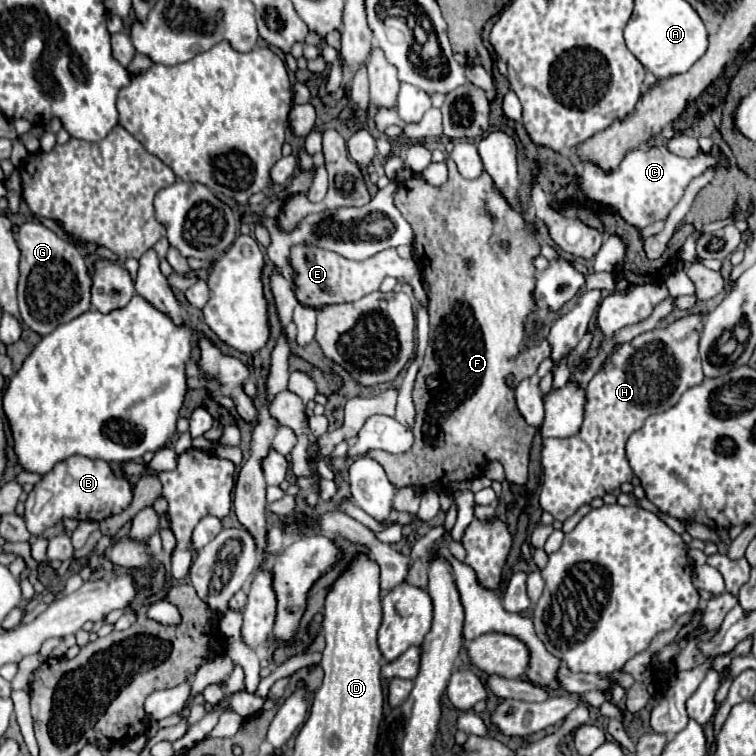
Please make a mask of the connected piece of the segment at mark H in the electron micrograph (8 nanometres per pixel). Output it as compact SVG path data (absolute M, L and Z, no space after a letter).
M691 313L665 327L655 327L653 331L647 331L615 349L615 353L603 363L601 371L597 371L597 375L587 385L585 421L581 425L581 431L569 439L543 439L543 449L541 449L543 481L539 487L539 505L543 511L549 511L557 521L565 521L581 505L591 503L591 499L603 497L605 493L611 493L619 489L623 483L629 483L633 479L633 471L625 455L625 443L629 435L641 429L647 417L665 413L667 409L675 407L679 397L687 389L701 385L705 379L701 371L701 357L697 351L701 329L703 329L701 313Z

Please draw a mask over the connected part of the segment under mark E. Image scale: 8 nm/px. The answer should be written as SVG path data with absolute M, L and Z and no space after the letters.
M293 245L291 247L291 267L295 271L293 277L293 287L295 287L295 297L301 305L313 307L313 309L323 309L327 305L337 305L337 303L351 303L361 299L363 295L369 295L379 289L381 281L391 275L391 277L405 277L407 281L415 275L413 261L397 257L395 249L385 249L379 251L377 255L365 259L365 261L351 261L345 259L333 251L319 249L313 245Z

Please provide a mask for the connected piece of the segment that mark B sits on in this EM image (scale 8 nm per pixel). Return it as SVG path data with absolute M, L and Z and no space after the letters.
M79 455L69 457L67 461L55 465L53 471L43 475L39 487L51 491L51 499L43 505L43 509L39 513L31 511L33 493L25 501L23 517L27 523L27 531L31 535L41 535L47 527L51 527L53 523L57 523L63 517L71 517L71 519L79 519L79 521L103 521L109 515L117 515L117 513L125 511L133 499L131 483L125 477L115 477L109 463L93 461L89 457L79 457Z

